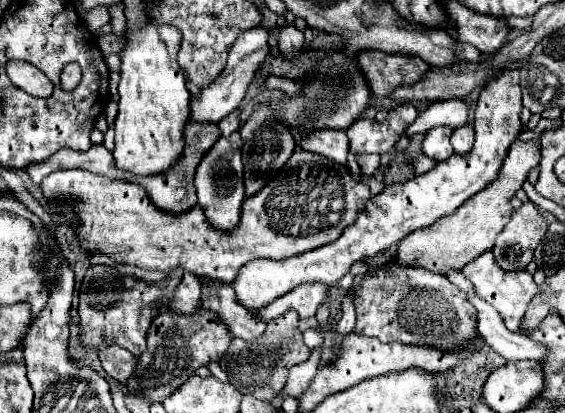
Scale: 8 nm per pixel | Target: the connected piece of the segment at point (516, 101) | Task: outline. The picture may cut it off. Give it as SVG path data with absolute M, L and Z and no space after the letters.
M500 74L480 92L474 118L476 142L470 154L452 154L450 158L446 158L446 162L436 162L436 166L426 174L414 176L404 184L386 186L382 194L370 198L364 212L360 212L356 222L348 226L334 244L286 260L252 260L244 264L232 284L238 302L248 310L256 310L304 282L322 282L334 286L354 262L372 258L378 252L390 248L392 244L398 244L410 232L428 228L442 216L452 214L458 206L462 206L462 202L486 188L498 176L508 148L524 130L520 110L522 94L518 74Z

